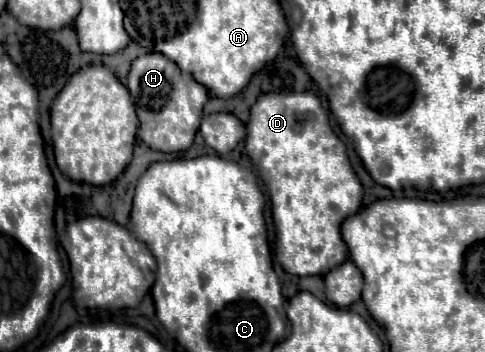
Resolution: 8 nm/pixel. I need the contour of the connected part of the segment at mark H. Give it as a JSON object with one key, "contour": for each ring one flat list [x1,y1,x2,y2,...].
{"contour":[[150,52,138,56,132,62,128,74,128,90,136,104,136,114,140,118,138,136,140,140,158,152,182,152,194,142,194,134,200,128,202,106,208,100,204,86,182,74,182,70,160,52]]}

